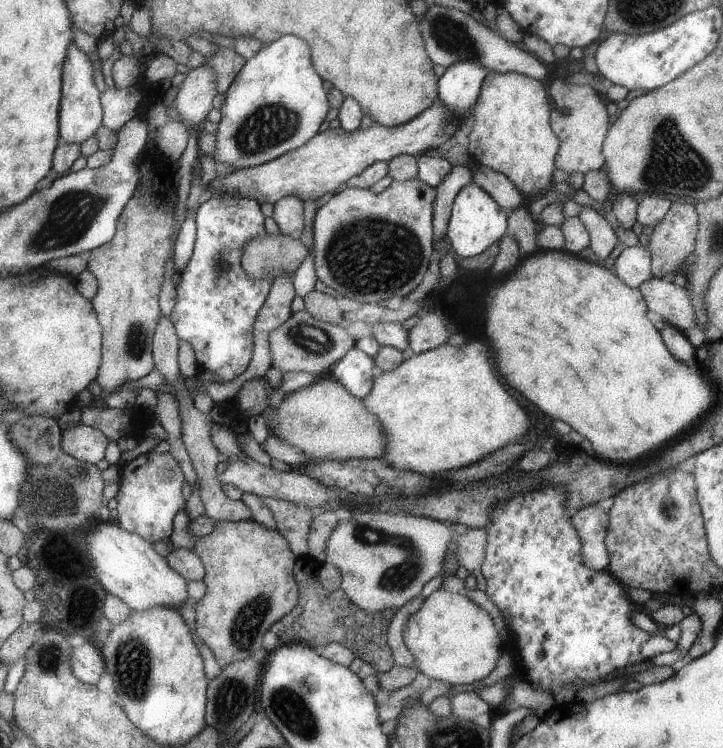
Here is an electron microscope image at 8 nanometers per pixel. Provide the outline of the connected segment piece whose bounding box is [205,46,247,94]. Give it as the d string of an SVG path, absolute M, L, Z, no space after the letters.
M221 47L212 58L206 57L206 66L214 68L219 77L219 93L230 90L240 71L247 66L247 60L234 49Z

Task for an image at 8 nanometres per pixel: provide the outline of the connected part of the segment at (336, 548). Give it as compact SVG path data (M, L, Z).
M353 512L353 517L338 522L326 538L325 563L332 564L342 574L341 589L358 608L366 612L386 611L387 608L402 608L422 592L424 585L438 576L442 560L450 544L452 532L444 522L418 515L373 512Z

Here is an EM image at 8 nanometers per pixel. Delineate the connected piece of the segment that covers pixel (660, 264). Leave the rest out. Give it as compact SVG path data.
M674 199L672 208L654 227L653 233L649 236L648 249L651 252L651 267L653 276L659 279L672 280L674 268L697 247L696 232L698 232L698 214L690 202L680 202Z

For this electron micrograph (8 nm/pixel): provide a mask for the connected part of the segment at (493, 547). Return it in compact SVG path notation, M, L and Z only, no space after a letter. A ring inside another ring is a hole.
M548 486L548 488L540 488L540 490L526 490L526 492L522 492L522 494L518 494L518 496L514 496L514 498L510 498L510 500L504 500L504 502L500 502L500 504L496 504L496 508L492 508L490 512L488 512L488 516L490 516L490 522L488 522L488 526L485 527L486 532L488 532L488 544L486 544L486 554L484 554L484 562L482 562L481 572L486 578L486 595L496 606L499 608L501 615L503 617L504 622L506 623L509 636L516 641L516 648L518 656L515 656L514 663L518 666L522 666L524 668L527 681L530 683L530 686L534 688L534 690L542 690L542 692L548 692L548 694L553 695L554 692L560 692L560 688L566 688L568 684L574 684L577 686L576 693L580 690L586 689L589 686L594 686L598 682L602 683L604 680L600 680L602 676L606 676L606 674L610 674L610 672L614 672L615 670L624 669L628 666L633 666L637 662L647 662L648 658L652 658L654 654L658 654L658 652L670 652L670 650L674 650L678 648L678 644L676 642L671 641L666 638L662 634L662 638L650 638L646 631L642 632L642 630L638 630L636 626L632 626L632 622L630 622L630 602L628 602L628 598L626 598L626 594L624 594L624 590L620 588L621 581L618 577L608 576L606 574L606 570L592 570L592 568L588 568L588 566L584 566L582 564L582 556L580 556L580 552L582 552L582 542L580 542L580 538L578 538L578 532L574 530L574 526L570 524L570 516L567 516L568 513L568 495L566 488L562 488L562 486Z

